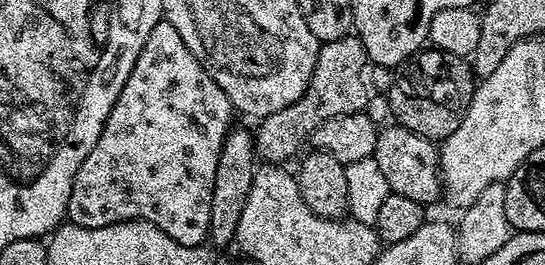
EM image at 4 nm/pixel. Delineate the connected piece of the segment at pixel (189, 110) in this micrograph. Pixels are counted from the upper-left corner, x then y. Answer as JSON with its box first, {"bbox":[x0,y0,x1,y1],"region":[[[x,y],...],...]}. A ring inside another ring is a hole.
{"bbox":[67,19,234,245],"region":[[[161,19],[153,29],[148,30],[146,43],[142,43],[142,51],[134,63],[134,71],[130,71],[130,79],[126,79],[126,83],[102,127],[102,135],[98,135],[98,143],[94,143],[94,151],[90,151],[90,155],[86,155],[86,159],[82,159],[82,167],[78,167],[78,175],[74,175],[74,183],[68,200],[67,220],[78,227],[90,227],[91,229],[123,221],[149,221],[154,223],[154,227],[166,231],[166,235],[170,235],[170,239],[174,239],[178,243],[204,245],[208,241],[210,195],[214,195],[214,174],[218,172],[218,155],[222,155],[222,143],[225,135],[228,134],[229,129],[233,128],[232,117],[234,118],[234,110],[230,99],[226,99],[226,91],[222,91],[222,87],[218,87],[218,83],[214,83],[214,79],[210,79],[210,75],[202,67],[202,63],[198,63],[198,59],[194,59],[190,47],[186,47],[186,43],[182,43],[182,35],[178,35],[178,31],[174,31],[174,27],[170,27],[168,21]]]}

